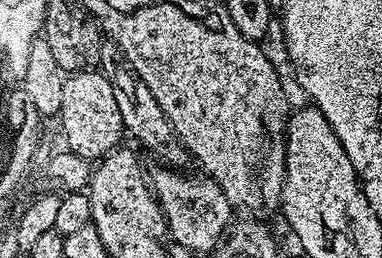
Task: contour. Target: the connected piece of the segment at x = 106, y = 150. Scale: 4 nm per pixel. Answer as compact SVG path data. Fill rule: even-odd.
M91 69L67 74L64 81L64 101L60 105L58 115L60 120L62 119L62 135L66 138L65 146L72 154L79 155L80 158L101 161L121 144L118 143L121 139L124 139L124 128L120 109L116 106L116 97L112 94L112 85L102 75L101 70Z

